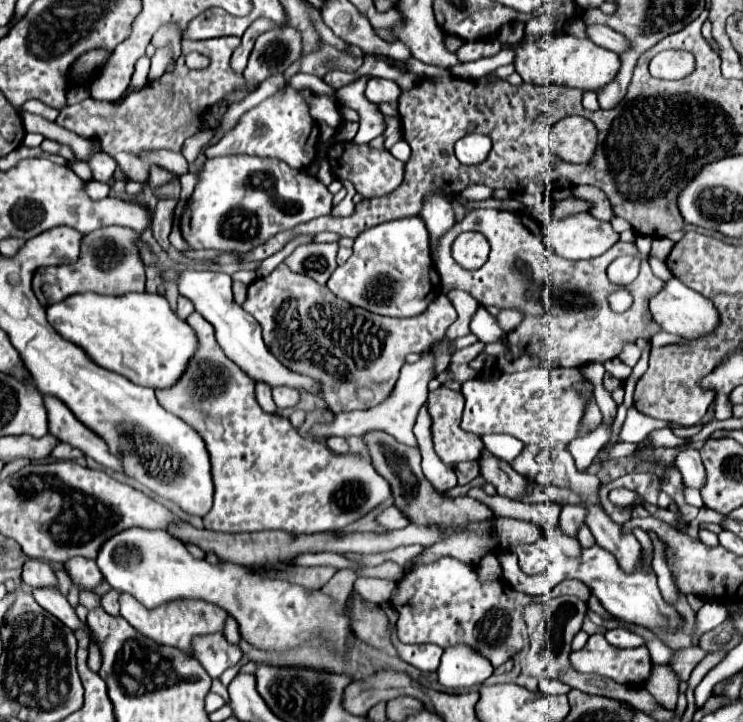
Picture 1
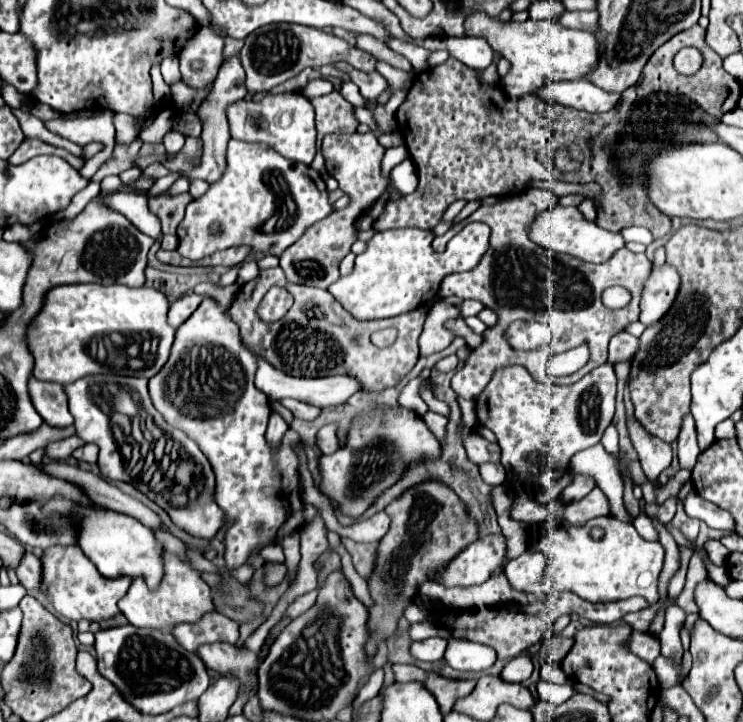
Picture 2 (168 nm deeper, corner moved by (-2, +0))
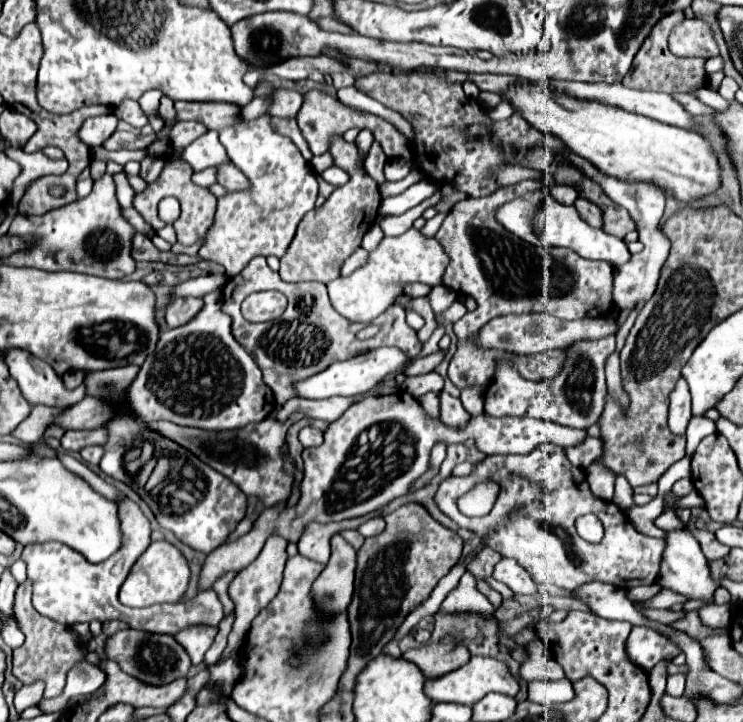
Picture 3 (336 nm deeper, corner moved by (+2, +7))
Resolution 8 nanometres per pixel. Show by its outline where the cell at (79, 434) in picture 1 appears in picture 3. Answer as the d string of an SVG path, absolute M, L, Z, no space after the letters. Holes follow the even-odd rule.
M6 350L4 354L8 358L12 378L16 378L24 398L28 398L32 406L44 404L52 408L68 408L84 398L84 386L68 390L52 366L32 358L32 354L24 354L24 350Z

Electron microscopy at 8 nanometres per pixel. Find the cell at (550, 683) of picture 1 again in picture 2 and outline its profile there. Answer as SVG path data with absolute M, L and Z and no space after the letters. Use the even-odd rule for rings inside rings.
M540 681L538 683L538 695L540 699L544 701L550 701L554 705L560 705L564 701L568 701L572 695L574 695L574 689L570 683L564 683L564 685L552 685L548 681Z

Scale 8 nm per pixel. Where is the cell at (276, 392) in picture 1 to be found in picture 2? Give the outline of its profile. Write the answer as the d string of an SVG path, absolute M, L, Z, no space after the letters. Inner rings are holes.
M282 399L282 405L288 407L288 409L294 413L294 417L304 419L304 421L314 421L314 419L322 413L320 407L314 407L314 405L308 405L308 403L302 403L302 401L296 401L296 399Z

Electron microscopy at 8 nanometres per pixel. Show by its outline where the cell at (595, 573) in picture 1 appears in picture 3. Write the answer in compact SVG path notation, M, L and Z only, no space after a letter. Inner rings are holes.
M544 442L540 446L536 446L536 450L532 450L530 454L502 454L502 456L486 456L484 460L480 460L476 464L474 474L458 478L458 476L450 476L446 478L436 494L436 502L440 506L440 510L444 514L448 514L460 528L466 528L476 532L478 536L486 536L494 530L492 538L488 540L488 546L494 548L496 552L500 552L506 558L516 558L520 562L520 566L524 566L530 576L534 578L534 582L540 584L554 584L566 590L576 590L584 584L590 582L606 582L612 584L616 588L628 590L632 586L640 586L640 584L654 584L658 580L660 574L660 564L662 564L662 554L666 550L666 540L662 538L650 538L640 534L628 520L628 516L614 504L614 502L604 502L600 498L596 498L586 482L586 472L582 468L576 468L568 458L564 448ZM492 480L500 486L498 498L494 502L494 508L480 518L464 516L456 502L460 496L464 496L468 492L468 486L476 486L480 482ZM582 514L596 514L602 524L604 524L604 538L598 544L590 544L586 540L582 540L576 532L576 518Z

